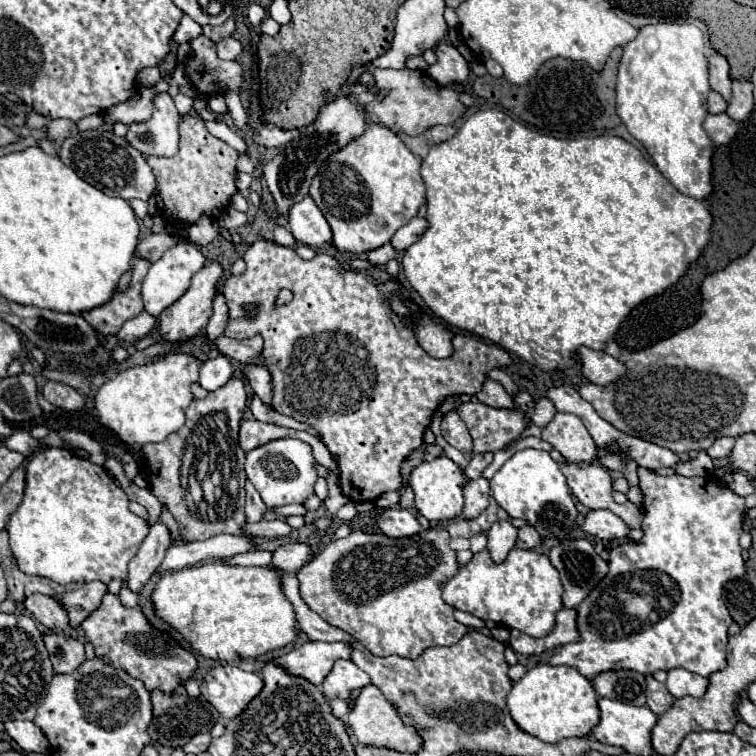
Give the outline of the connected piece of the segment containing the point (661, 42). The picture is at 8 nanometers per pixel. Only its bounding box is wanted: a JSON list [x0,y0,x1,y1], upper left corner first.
[616,22,712,199]

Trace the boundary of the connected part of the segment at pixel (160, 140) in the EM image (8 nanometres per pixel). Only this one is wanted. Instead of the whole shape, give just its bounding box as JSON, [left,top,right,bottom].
[126,93,180,155]

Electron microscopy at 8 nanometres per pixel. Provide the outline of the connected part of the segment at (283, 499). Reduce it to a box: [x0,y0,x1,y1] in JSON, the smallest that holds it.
[246,439,318,507]

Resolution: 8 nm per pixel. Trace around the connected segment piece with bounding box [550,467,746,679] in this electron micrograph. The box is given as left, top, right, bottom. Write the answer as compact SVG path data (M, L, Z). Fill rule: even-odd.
M638 467L638 477L640 477L640 491L644 495L644 521L642 521L642 531L644 533L644 539L640 545L634 545L632 549L628 549L628 557L622 553L622 547L614 547L610 551L610 561L608 561L608 575L590 591L590 595L578 605L576 609L576 629L578 629L578 635L580 639L576 643L570 643L570 645L562 645L552 657L550 657L550 665L568 665L568 667L574 667L578 669L580 675L584 675L586 679L594 679L596 675L604 673L604 671L618 671L618 669L630 669L630 671L638 671L642 675L652 675L656 671L672 671L672 669L686 669L690 673L696 673L696 675L702 675L702 677L710 677L712 673L716 671L722 671L726 667L726 641L728 641L728 627L732 623L732 617L724 605L724 597L722 597L722 591L724 591L724 583L730 581L730 579L736 579L736 577L742 577L744 575L744 559L742 559L742 547L738 543L738 537L742 533L742 517L744 517L744 497L738 497L736 493L732 493L730 489L722 487L720 481L710 475L710 477L682 477L682 475L672 475L672 477L662 477L658 475L656 471L652 469L646 469L646 467ZM672 541L678 541L678 563L674 567L674 543ZM634 569L638 571L638 581L630 585L632 581L632 573ZM622 591L638 591L644 601L644 607L628 607L630 609L630 615L632 617L614 617L614 607L612 607L612 597L616 597L618 593Z

